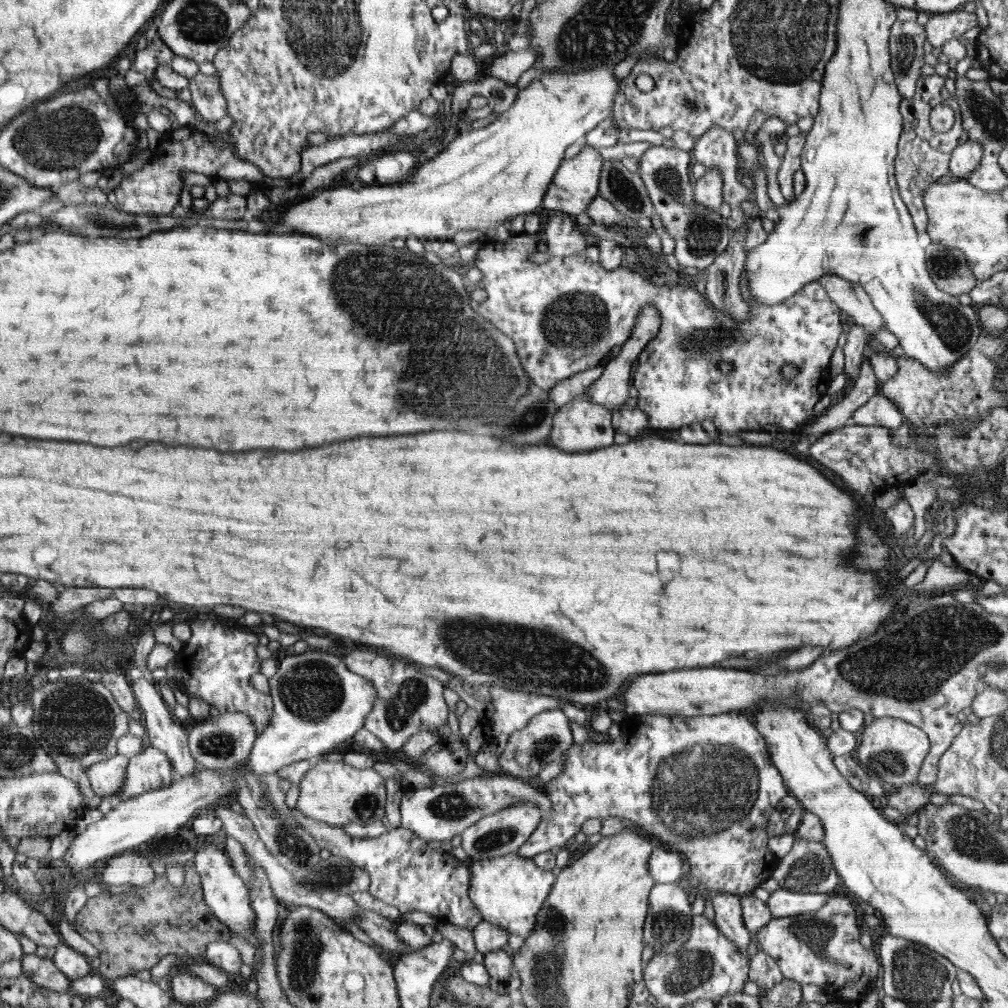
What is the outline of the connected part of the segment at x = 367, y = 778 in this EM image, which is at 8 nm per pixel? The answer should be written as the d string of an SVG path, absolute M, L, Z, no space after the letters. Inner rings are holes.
M316 760L311 763L306 775L299 782L298 808L309 819L333 827L343 828L346 824L369 825L384 818L386 786L384 778L376 770L356 769L342 761Z

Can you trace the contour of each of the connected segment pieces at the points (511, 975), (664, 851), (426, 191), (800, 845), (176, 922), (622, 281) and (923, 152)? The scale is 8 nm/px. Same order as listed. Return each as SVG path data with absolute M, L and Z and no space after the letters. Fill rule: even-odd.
M498 949L484 955L483 963L490 976L488 987L491 990L509 995L521 988L521 979L512 959L509 949Z
M664 845L652 852L649 869L656 884L678 882L682 876L682 866L684 866L682 857L680 852L674 852Z
M602 64L602 66L599 66L598 68L586 69L587 70L574 74L544 72L540 79L534 80L527 88L519 91L512 106L510 106L506 112L498 114L495 121L478 130L473 129L472 132L468 132L468 134L456 138L454 142L450 142L450 150L446 148L442 154L438 154L436 158L434 157L434 160L428 159L425 163L422 163L422 165L410 175L408 181L392 185L344 185L343 187L333 188L324 187L323 189L319 189L312 196L300 199L299 203L288 208L286 213L278 218L278 224L290 226L290 228L294 230L292 234L304 232L304 234L308 234L308 236L316 236L318 240L324 240L326 244L332 244L332 246L338 246L338 244L342 244L342 242L344 242L344 244L354 242L356 244L366 244L368 246L385 246L390 245L392 240L396 238L406 240L408 236L414 236L414 238L418 238L420 241L438 239L443 242L445 240L451 240L453 236L460 231L466 232L468 230L478 230L478 232L485 233L486 230L490 230L490 228L498 228L500 224L508 225L509 221L515 216L528 214L540 206L540 202L543 202L544 195L547 194L548 187L551 186L555 172L559 170L559 166L564 160L566 149L575 142L583 141L590 131L598 127L604 119L611 116L616 98L620 94L619 88L620 85L622 85L622 81L616 81L614 79L612 76L612 66Z
M798 836L790 852L778 861L773 878L780 889L804 894L830 893L842 884L826 845L822 841L809 841Z
M187 865L182 885L176 887L168 881L163 872L157 873L152 883L144 886L133 885L128 892L114 894L104 889L93 899L88 899L74 918L74 930L94 945L100 957L100 976L105 984L113 985L119 978L134 976L138 971L156 968L164 956L176 954L189 961L194 956L204 955L207 945L216 940L229 941L230 929L220 921L203 896L200 873L194 866Z
M540 231L534 234L528 234L526 232L518 235L511 235L506 241L496 241L485 239L482 240L482 246L478 252L476 252L476 258L471 264L476 266L480 272L482 272L482 278L475 285L470 285L470 290L475 288L484 289L484 292L488 295L486 300L481 302L474 302L472 308L476 312L480 312L480 316L484 316L488 322L496 324L496 328L500 328L500 332L508 332L508 336L516 344L516 348L519 350L520 361L524 362L524 369L527 370L528 375L533 380L534 384L540 386L542 390L548 391L550 388L554 388L556 384L562 383L564 380L578 375L590 367L595 367L596 364L602 362L607 358L609 351L614 346L620 346L626 339L630 339L632 336L632 330L635 330L636 322L639 320L640 311L644 310L644 307L648 306L648 303L656 305L658 307L658 313L660 313L660 330L656 334L656 338L650 338L646 342L646 348L640 352L640 356L637 358L637 362L633 366L631 373L632 384L638 390L638 405L637 408L644 410L651 417L650 426L654 428L662 428L665 430L679 430L684 426L690 426L691 424L701 423L702 420L710 420L716 427L716 430L722 434L729 435L731 433L738 433L741 431L765 431L771 428L773 425L780 426L780 428L787 428L793 430L804 424L812 414L814 405L828 390L832 378L830 377L830 358L832 358L832 352L837 347L838 338L840 333L844 330L843 314L839 310L839 306L832 302L832 299L827 296L823 286L818 282L810 282L810 284L804 284L804 288L788 300L784 300L782 304L776 304L776 306L768 306L768 304L760 304L758 300L754 300L751 296L748 288L748 278L746 278L746 270L743 270L740 276L740 288L741 296L746 303L748 303L748 320L739 322L738 320L732 320L732 316L726 316L722 310L717 310L707 305L706 300L702 297L697 290L693 287L685 286L684 284L677 284L671 287L667 285L657 286L649 281L648 278L640 275L624 266L620 265L618 268L608 271L604 267L600 266L600 263L594 263L585 254L572 254L572 256L550 256L545 263L536 264L530 260L530 257L534 252L538 251L538 243L544 238ZM726 361L732 363L732 372L724 374L718 370L718 362ZM788 363L796 365L798 367L798 373L792 380L784 380L784 366L788 366Z
M904 129L900 135L898 154L895 159L895 179L898 185L899 194L907 206L918 234L927 232L928 216L924 206L924 193L926 189L942 176L949 172L949 161L951 156L929 146L929 142L922 140L916 132Z

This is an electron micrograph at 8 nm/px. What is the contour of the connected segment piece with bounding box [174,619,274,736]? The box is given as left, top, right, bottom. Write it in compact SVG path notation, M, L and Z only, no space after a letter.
M209 619L192 622L190 629L192 637L175 654L175 686L182 688L187 696L202 697L221 713L240 712L250 715L256 727L256 736L266 731L271 726L271 716L274 714L274 698L256 690L250 682L250 677L258 673L258 635L226 628Z

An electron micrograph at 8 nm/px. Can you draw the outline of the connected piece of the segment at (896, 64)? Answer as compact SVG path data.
M896 20L889 39L890 69L902 98L912 98L924 66L924 26L918 22Z

